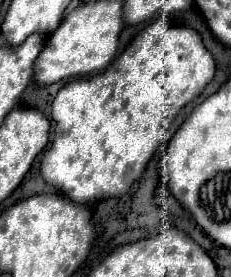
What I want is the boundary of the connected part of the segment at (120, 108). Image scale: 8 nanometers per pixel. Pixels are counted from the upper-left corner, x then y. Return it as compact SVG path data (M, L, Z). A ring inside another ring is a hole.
M157 20L153 24L149 24L143 32L139 32L133 42L125 48L125 52L121 56L117 56L111 66L101 72L101 74L95 74L95 76L89 76L89 78L81 78L81 80L73 80L69 84L65 84L59 94L55 96L53 100L53 120L55 120L55 140L53 140L53 146L49 148L49 152L45 152L43 160L41 160L41 174L47 182L51 182L53 186L57 186L69 200L73 202L79 202L79 204L85 204L85 202L97 202L97 200L105 200L105 198L111 198L111 196L123 196L143 174L147 162L151 160L151 156L157 152L159 144L163 142L173 118L177 116L177 112L189 104L193 98L197 98L201 94L201 90L211 82L215 74L215 62L213 62L213 56L209 54L209 50L205 48L203 44L203 38L197 30L193 28L187 28L187 26L167 26L165 20Z

